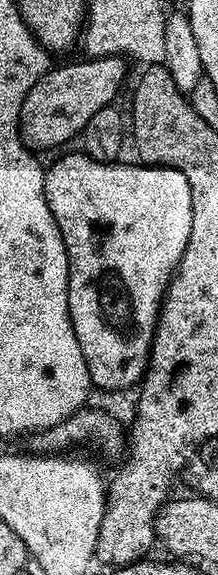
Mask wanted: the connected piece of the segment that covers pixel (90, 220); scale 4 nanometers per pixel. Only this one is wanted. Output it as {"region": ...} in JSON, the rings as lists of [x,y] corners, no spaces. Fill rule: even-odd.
{"region":[[[82,150],[63,156],[52,168],[46,169],[43,185],[45,198],[49,202],[49,210],[61,230],[61,238],[65,242],[67,261],[69,262],[69,318],[73,326],[73,334],[81,346],[81,354],[85,354],[85,366],[89,370],[89,378],[96,389],[104,388],[107,392],[119,392],[122,388],[134,389],[142,381],[147,372],[147,360],[151,356],[151,343],[155,337],[155,324],[159,320],[159,310],[163,306],[163,295],[171,285],[171,277],[181,262],[181,254],[185,254],[185,246],[189,242],[189,230],[193,226],[193,194],[189,190],[189,178],[176,168],[152,166],[142,162],[123,164],[112,162],[102,164]]]}

